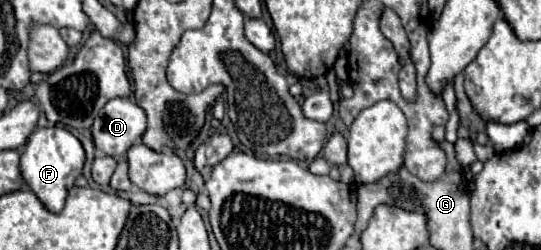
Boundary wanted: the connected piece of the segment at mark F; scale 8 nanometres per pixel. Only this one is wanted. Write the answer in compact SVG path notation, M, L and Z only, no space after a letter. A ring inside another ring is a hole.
M47 127L47 129L35 129L23 151L21 151L21 175L25 179L25 183L31 187L31 191L39 197L39 201L51 211L51 213L59 213L65 205L65 197L69 193L69 189L73 187L75 179L81 175L83 171L83 161L85 161L85 151L83 145L79 143L79 139L69 133L63 127Z

